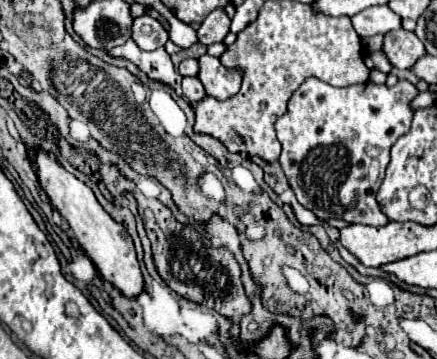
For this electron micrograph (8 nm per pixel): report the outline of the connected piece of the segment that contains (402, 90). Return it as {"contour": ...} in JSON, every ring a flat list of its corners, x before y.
{"contour":[[316,77,306,79,290,97,288,111,276,121,276,133,282,143,280,165,296,193,296,199,314,211,320,219,344,219,360,225,386,225,388,217,380,211,376,191,380,187,380,173,390,161,390,147,410,127,414,109,410,107,418,89,410,81,398,81,394,87,376,83,356,83,350,87,332,87]]}

